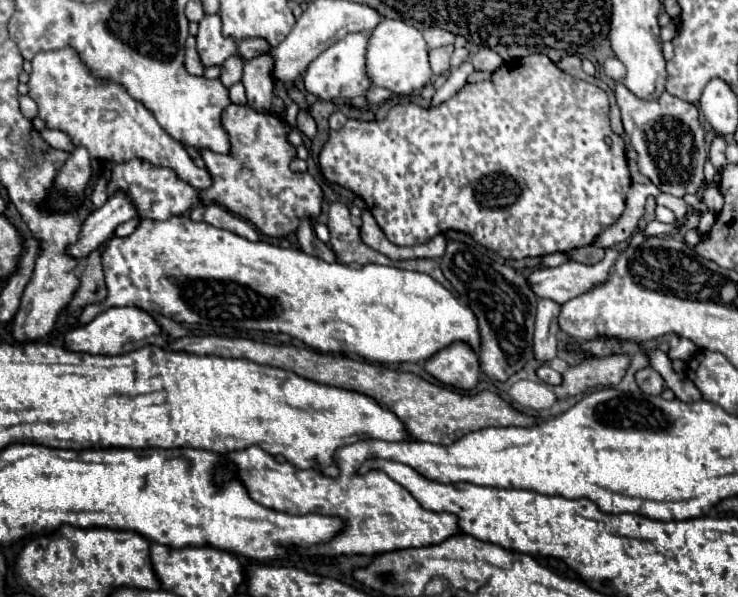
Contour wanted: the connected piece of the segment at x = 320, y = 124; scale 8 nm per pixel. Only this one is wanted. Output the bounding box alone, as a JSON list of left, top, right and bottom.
[311,100,337,148]

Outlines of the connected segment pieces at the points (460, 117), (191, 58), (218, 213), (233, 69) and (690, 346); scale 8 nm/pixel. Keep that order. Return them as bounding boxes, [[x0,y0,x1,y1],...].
[[319,54,631,260],[185,36,205,76],[201,202,259,240],[221,54,243,86],[667,338,697,362]]

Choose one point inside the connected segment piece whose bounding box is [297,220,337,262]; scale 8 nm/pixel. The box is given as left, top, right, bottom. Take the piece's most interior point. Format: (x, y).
(310, 245)

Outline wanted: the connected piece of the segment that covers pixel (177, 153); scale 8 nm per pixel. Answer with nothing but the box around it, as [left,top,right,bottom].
[29,48,211,188]

